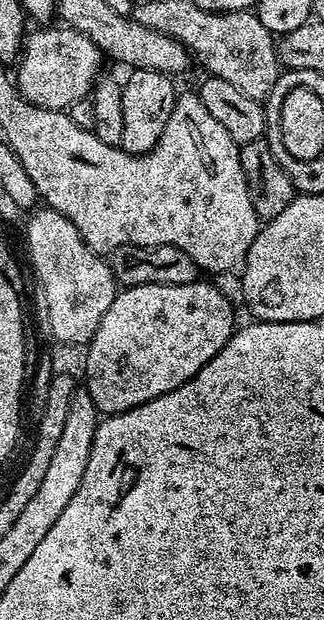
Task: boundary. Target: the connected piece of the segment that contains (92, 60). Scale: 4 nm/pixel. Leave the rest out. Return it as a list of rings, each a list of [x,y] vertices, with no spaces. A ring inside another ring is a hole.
[[[50,27],[35,28],[38,30],[35,33],[33,30],[25,38],[21,54],[16,62],[16,68],[18,68],[16,86],[25,101],[31,101],[33,105],[38,105],[42,109],[60,109],[66,111],[69,110],[72,103],[87,100],[88,94],[94,88],[95,81],[100,76],[98,68],[101,67],[102,61],[104,62],[104,54],[101,49],[96,47],[96,43],[92,43],[92,39],[80,35],[80,31],[65,27],[57,27],[58,29],[46,28]]]

